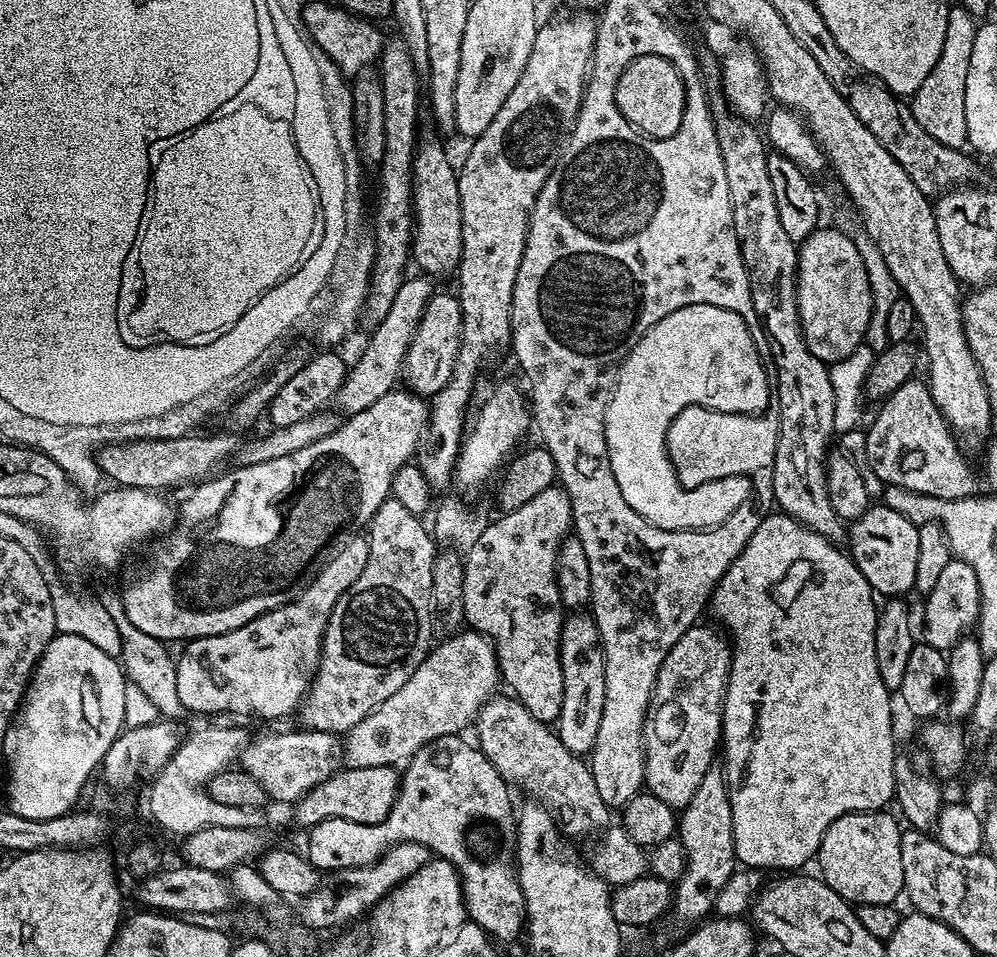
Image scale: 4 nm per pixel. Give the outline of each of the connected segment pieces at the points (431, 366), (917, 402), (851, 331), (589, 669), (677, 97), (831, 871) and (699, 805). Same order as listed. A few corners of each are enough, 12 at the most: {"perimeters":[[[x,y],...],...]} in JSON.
{"perimeters":[[[455,295],[430,298],[402,380],[431,398],[450,382],[460,349]],[[923,379],[866,428],[885,485],[943,500],[980,480]],[[847,233],[799,245],[796,301],[810,354],[864,343],[870,284]],[[572,614],[560,635],[566,750],[591,753],[606,662],[591,615]],[[636,54],[612,108],[648,144],[676,140],[688,80],[672,56]],[[851,812],[826,830],[819,879],[853,905],[904,891],[901,825]],[[723,767],[679,813],[671,911],[700,922],[738,866]]]}

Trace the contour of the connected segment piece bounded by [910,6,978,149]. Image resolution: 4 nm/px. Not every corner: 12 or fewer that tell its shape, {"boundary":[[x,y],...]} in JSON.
{"boundary":[[948,9],[946,42],[910,97],[918,126],[963,149],[977,17]]}

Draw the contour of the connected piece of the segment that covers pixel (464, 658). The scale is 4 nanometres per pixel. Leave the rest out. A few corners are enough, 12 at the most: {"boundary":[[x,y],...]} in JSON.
{"boundary":[[488,637],[443,639],[345,733],[341,763],[396,766],[463,733],[501,680]]}

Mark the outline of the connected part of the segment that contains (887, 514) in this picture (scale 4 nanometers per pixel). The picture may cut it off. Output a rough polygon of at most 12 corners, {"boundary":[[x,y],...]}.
{"boundary":[[873,503],[846,551],[873,593],[916,586],[918,527]]}

